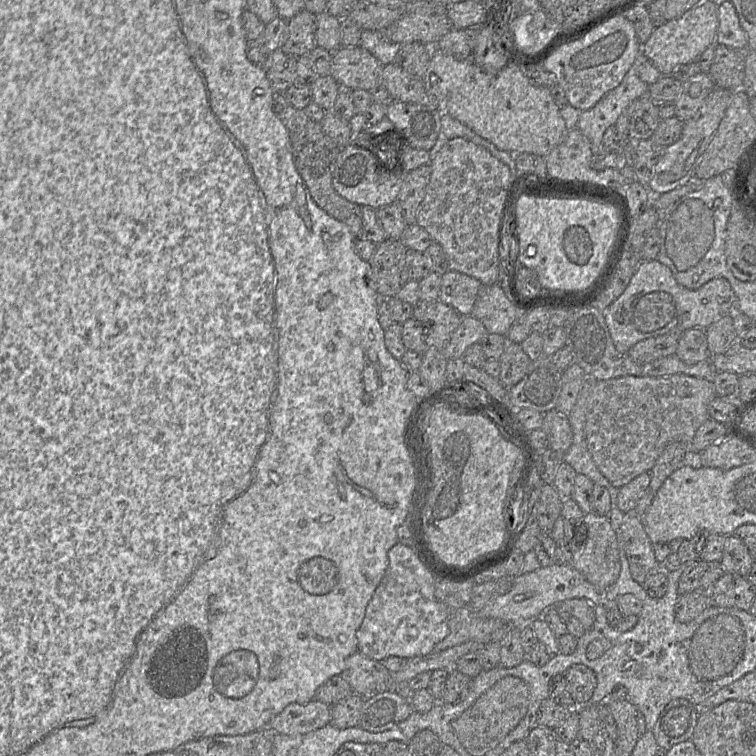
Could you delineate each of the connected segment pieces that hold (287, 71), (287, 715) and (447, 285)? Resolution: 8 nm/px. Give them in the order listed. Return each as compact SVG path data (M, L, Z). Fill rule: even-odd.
M280 48L269 53L262 68L271 82L273 91L285 93L297 82L296 61L297 57L286 54Z
M317 700L308 703L291 703L268 724L272 734L307 734L331 722L331 706Z
M448 270L441 275L439 300L453 307L462 317L472 313L482 284L457 271Z

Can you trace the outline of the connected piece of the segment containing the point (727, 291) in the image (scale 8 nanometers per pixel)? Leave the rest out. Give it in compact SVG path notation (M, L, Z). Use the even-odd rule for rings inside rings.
M658 260L642 261L623 293L603 311L603 316L616 350L627 353L636 343L660 336L670 331L686 331L693 328L706 329L715 321L735 312L735 293L725 278L714 278L697 289L678 284L671 270Z

